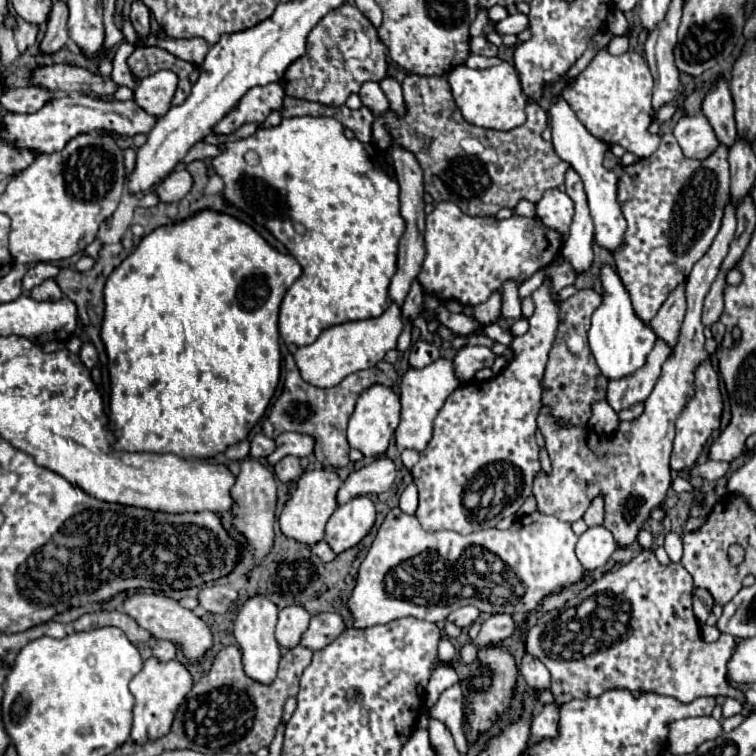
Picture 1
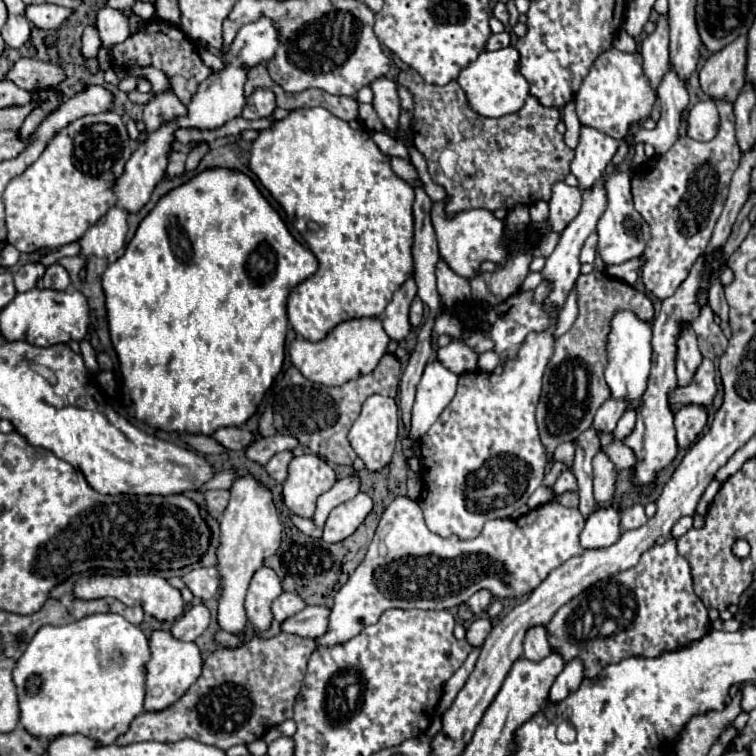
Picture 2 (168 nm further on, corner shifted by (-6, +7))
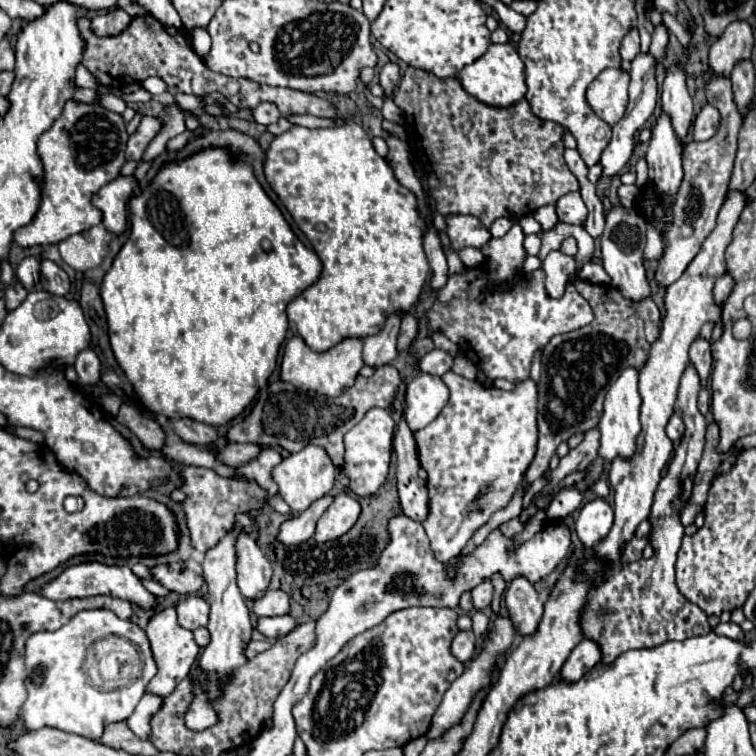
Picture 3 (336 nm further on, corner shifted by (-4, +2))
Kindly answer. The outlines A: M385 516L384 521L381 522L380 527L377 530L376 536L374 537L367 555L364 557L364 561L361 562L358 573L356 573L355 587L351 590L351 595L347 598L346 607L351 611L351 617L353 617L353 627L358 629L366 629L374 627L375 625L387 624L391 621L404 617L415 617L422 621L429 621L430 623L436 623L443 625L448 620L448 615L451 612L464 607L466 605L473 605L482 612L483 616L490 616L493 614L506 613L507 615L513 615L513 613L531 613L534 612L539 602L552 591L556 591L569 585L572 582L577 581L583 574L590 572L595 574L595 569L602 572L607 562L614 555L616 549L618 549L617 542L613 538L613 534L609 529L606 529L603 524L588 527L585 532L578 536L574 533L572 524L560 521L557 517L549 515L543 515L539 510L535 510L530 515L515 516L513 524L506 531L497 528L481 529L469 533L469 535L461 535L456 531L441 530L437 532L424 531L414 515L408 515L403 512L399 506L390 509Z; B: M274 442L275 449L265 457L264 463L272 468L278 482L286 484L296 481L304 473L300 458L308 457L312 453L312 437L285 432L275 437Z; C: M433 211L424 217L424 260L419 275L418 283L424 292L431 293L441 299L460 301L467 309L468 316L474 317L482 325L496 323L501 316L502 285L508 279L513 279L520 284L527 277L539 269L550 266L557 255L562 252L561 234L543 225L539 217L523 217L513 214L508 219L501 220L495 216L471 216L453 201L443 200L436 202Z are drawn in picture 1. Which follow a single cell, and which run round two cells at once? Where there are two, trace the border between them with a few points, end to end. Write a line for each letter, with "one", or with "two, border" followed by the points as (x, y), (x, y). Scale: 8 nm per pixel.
A: two, border (578, 536), (574, 552), (586, 571)
B: two, border (300, 457), (292, 455), (283, 456), (271, 467)
C: two, border (501, 292), (496, 289), (482, 303), (473, 304), (468, 308)

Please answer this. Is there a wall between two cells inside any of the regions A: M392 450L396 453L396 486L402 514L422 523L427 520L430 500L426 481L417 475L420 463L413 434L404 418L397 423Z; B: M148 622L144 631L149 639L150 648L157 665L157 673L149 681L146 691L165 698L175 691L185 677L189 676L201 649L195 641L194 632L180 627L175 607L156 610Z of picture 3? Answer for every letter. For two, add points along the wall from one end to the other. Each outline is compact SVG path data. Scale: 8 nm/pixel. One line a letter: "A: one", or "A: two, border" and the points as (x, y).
A: one
B: one

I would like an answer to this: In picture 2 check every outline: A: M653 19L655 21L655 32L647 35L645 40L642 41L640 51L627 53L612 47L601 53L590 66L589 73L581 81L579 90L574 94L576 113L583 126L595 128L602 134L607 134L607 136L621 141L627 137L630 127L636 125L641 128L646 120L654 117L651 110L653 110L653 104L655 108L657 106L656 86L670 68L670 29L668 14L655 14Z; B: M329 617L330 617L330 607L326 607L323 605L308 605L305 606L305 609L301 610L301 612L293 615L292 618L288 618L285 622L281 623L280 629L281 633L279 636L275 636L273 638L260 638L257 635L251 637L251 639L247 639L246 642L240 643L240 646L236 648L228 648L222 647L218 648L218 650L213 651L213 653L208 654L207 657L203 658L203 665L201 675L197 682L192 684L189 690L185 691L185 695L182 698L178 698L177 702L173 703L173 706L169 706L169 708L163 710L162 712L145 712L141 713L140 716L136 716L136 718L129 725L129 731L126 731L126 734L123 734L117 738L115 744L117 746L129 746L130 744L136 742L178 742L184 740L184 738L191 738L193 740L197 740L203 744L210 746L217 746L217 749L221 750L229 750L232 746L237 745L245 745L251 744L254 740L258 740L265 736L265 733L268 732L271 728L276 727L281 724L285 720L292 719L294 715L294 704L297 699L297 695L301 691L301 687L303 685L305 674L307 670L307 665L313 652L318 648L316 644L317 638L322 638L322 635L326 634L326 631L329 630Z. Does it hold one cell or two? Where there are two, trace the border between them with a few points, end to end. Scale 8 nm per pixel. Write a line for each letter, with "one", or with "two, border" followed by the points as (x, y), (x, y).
A: two, border (640, 51), (642, 69), (649, 83), (655, 88)
B: two, border (282, 631), (311, 637), (315, 640)

